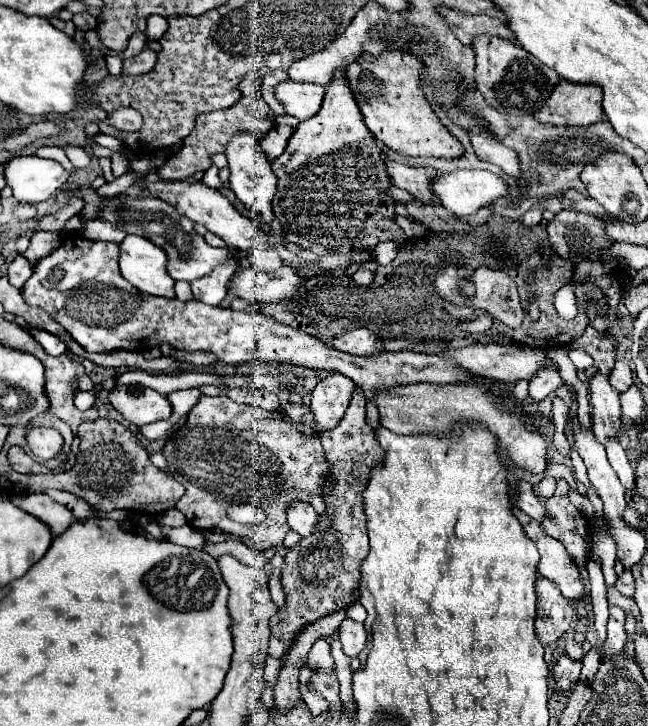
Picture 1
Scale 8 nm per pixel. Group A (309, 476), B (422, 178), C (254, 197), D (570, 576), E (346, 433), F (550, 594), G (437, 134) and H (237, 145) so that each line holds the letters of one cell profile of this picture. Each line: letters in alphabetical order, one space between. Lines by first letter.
A
B
C H
D
E
F
G

